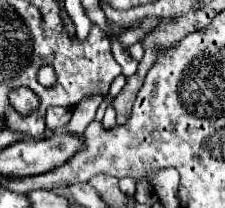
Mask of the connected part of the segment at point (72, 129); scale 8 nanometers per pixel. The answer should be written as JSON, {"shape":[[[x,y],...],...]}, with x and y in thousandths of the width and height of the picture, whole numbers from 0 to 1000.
{"shape":[[[409,471],[409,481],[356,490],[356,510],[329,519],[320,567],[311,567],[311,587],[293,596],[284,635],[320,644],[320,654],[364,654],[373,625],[382,625],[382,606],[418,577],[418,548],[427,548],[444,490],[453,490],[453,471]]]}

